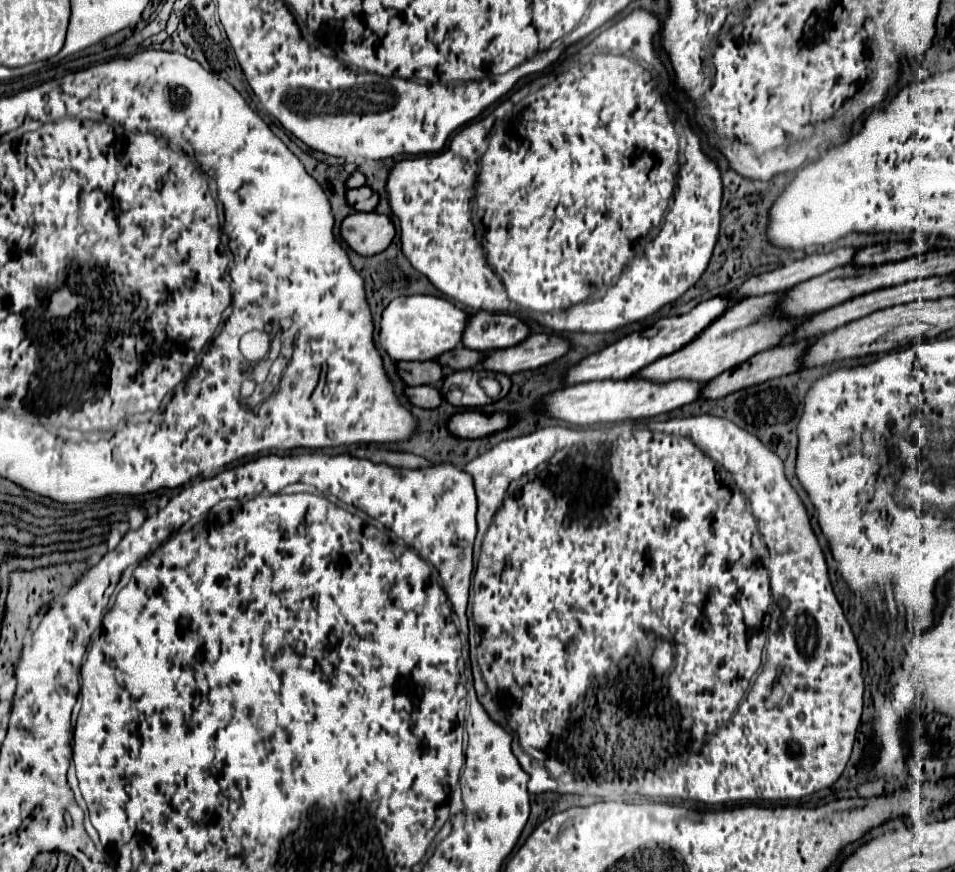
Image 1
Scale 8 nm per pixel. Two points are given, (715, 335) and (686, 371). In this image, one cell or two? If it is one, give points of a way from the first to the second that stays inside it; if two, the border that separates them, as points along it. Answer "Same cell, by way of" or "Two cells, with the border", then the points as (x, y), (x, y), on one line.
Same cell, by way of (699, 350)

